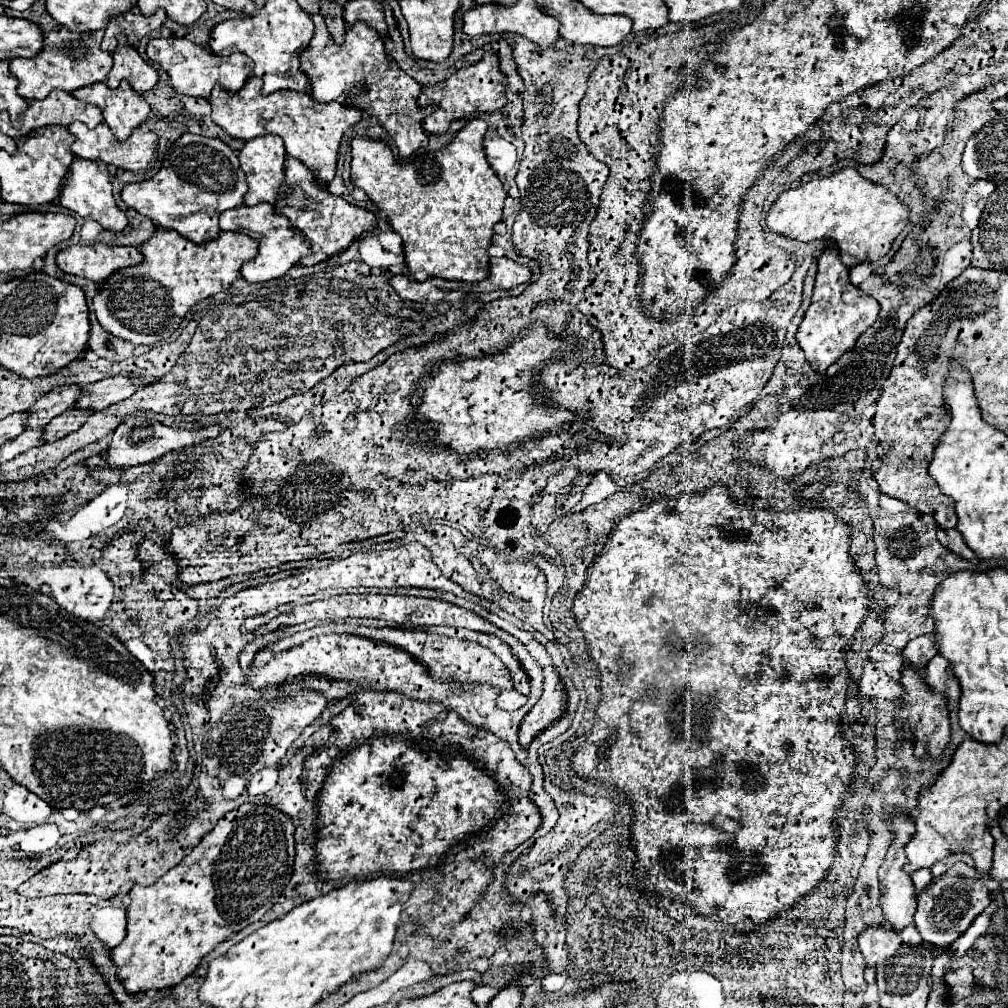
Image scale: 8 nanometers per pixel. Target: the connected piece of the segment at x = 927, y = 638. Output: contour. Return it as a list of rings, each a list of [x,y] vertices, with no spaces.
[[[931,632],[931,634],[923,634],[923,636],[919,636],[919,638],[915,638],[915,640],[911,640],[907,646],[905,646],[905,650],[903,650],[903,658],[905,658],[905,662],[909,662],[909,664],[913,664],[913,666],[925,666],[927,662],[929,662],[929,658],[933,658],[937,654],[937,638],[935,638],[935,634]]]

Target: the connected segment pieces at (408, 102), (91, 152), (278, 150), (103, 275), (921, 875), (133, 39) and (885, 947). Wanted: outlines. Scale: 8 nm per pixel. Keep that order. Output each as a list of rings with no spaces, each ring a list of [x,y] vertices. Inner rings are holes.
[[[313,14],[311,18],[315,24],[315,34],[309,42],[309,48],[301,54],[301,70],[311,78],[311,96],[321,104],[339,102],[365,110],[369,116],[375,116],[387,136],[395,142],[399,158],[407,158],[417,148],[427,146],[427,132],[423,130],[421,123],[435,108],[417,108],[421,86],[395,62],[391,62],[389,54],[385,54],[381,36],[373,32],[367,24],[357,22],[347,32],[345,42],[337,46],[327,32],[323,18],[319,14]]]
[[[73,122],[73,126],[67,128],[71,134],[77,136],[77,140],[73,142],[71,150],[77,158],[83,158],[83,160],[101,160],[101,162],[107,162],[107,164],[113,164],[117,168],[123,168],[123,170],[129,170],[129,172],[135,172],[135,174],[145,174],[153,162],[155,162],[155,152],[157,152],[157,136],[155,132],[147,132],[147,130],[135,130],[125,142],[117,142],[117,138],[113,136],[113,132],[109,130],[109,126],[105,122],[97,124],[95,128],[89,128],[81,122]]]
[[[259,136],[249,140],[239,152],[241,168],[247,174],[249,190],[245,194],[247,206],[261,202],[275,204],[279,188],[285,182],[285,148],[279,136]]]
[[[77,244],[57,254],[57,266],[63,272],[93,280],[93,282],[103,282],[119,268],[137,266],[141,262],[143,262],[143,256],[133,246]]]
[[[921,868],[921,870],[915,870],[911,874],[911,878],[913,878],[913,884],[915,884],[915,896],[919,896],[925,890],[925,886],[931,882],[933,876],[931,876],[929,868]]]
[[[157,10],[151,18],[145,18],[141,14],[131,14],[131,12],[125,12],[117,18],[113,18],[109,22],[109,26],[105,28],[105,36],[103,36],[103,42],[101,42],[101,48],[107,50],[107,52],[113,52],[115,46],[117,46],[117,34],[125,34],[129,44],[135,46],[141,38],[145,38],[151,30],[159,30],[165,22],[167,14],[165,10]]]
[[[869,926],[859,936],[859,950],[869,968],[875,968],[877,962],[893,958],[901,948],[901,936],[885,926]]]

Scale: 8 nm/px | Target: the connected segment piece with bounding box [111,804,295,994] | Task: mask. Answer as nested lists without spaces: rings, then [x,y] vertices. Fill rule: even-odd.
[[[241,804],[219,818],[217,826],[193,848],[185,860],[171,868],[159,882],[151,886],[133,886],[127,906],[127,936],[113,948],[111,958],[117,964],[117,976],[127,992],[137,994],[149,988],[177,986],[185,976],[193,974],[201,958],[231,932],[259,920],[281,896],[281,886],[293,874],[295,862],[295,826],[287,814],[269,804]]]

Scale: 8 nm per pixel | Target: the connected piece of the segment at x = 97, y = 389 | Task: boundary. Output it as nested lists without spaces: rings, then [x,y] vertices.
[[[135,374],[103,378],[103,380],[83,388],[77,408],[101,410],[101,408],[107,408],[111,404],[117,404],[117,402],[129,398],[131,394],[135,394],[143,386],[145,386],[145,382],[141,382],[141,378],[137,378]]]

